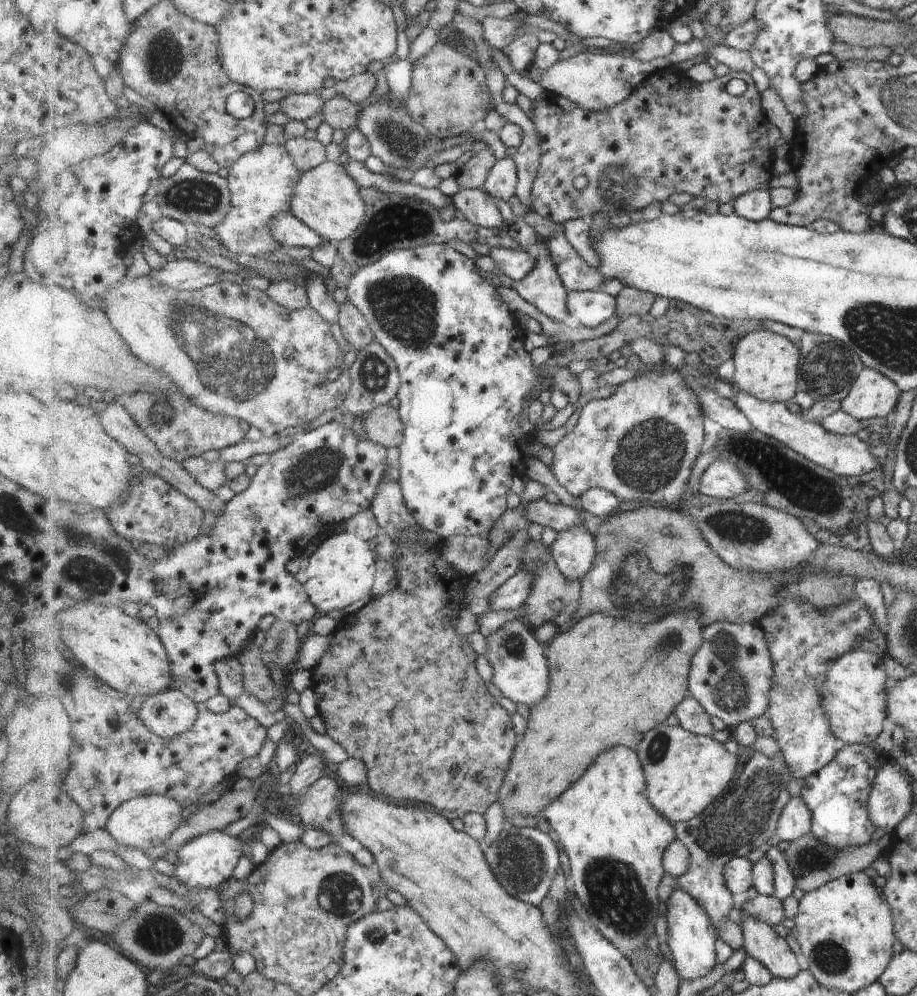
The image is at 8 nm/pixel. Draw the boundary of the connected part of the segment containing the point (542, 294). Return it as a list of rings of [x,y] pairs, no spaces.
[[[537,235],[535,244],[538,256],[532,272],[508,287],[553,321],[563,322],[570,314],[567,304],[569,291],[557,272],[547,240]]]

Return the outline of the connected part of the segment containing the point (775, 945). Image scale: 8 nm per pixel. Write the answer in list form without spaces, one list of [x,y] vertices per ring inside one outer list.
[[[743,908],[739,911],[745,953],[762,962],[775,977],[796,977],[804,966],[799,965],[799,958],[795,957],[787,940],[779,936],[771,925],[743,913]]]

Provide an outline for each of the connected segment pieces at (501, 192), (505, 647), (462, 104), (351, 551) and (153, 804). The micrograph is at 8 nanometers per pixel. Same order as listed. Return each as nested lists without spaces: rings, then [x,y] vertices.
[[[505,157],[495,163],[483,190],[494,199],[507,202],[516,196],[518,168],[514,158]]]
[[[523,619],[507,621],[504,627],[486,637],[486,642],[488,647],[483,656],[494,670],[491,680],[494,686],[514,703],[529,708],[540,704],[549,690],[550,670],[545,648],[533,635],[533,628]]]
[[[444,40],[419,61],[414,62],[412,87],[406,106],[411,116],[419,121],[437,140],[461,136],[495,110],[485,69],[474,55],[449,46]]]
[[[349,532],[336,533],[324,539],[317,550],[306,560],[307,580],[303,584],[313,606],[319,614],[344,610],[367,597],[375,586],[377,559],[375,551],[365,539]]]
[[[149,795],[124,802],[112,814],[105,829],[119,844],[143,851],[162,845],[176,832],[183,820],[183,807],[177,799],[167,795]]]

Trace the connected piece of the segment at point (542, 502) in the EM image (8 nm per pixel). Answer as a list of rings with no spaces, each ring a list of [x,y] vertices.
[[[544,497],[536,501],[531,501],[526,506],[526,516],[528,521],[536,522],[540,525],[549,526],[557,533],[570,529],[575,525],[584,525],[582,514],[575,507],[566,504],[553,504]]]

